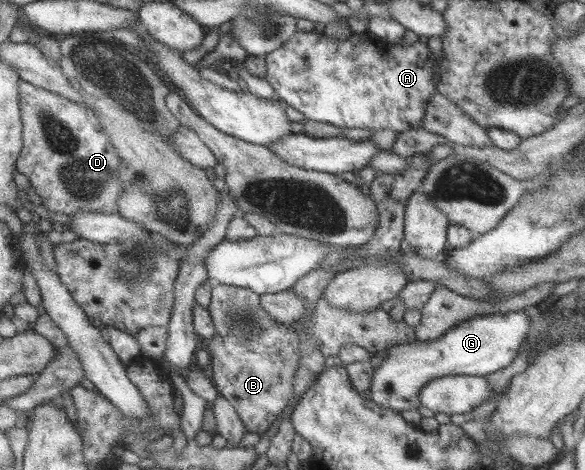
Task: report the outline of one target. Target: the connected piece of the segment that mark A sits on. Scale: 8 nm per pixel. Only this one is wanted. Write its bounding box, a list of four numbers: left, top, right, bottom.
[263,30,440,134]

